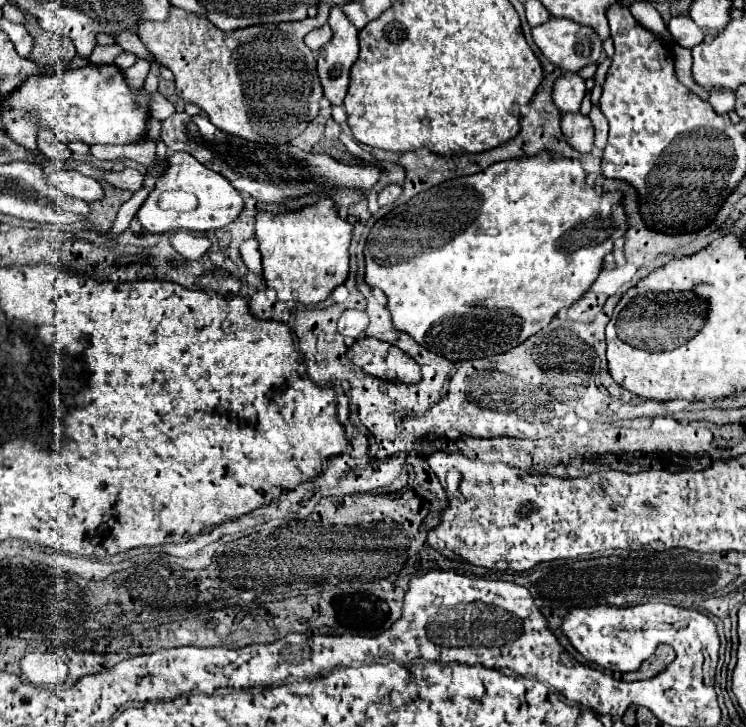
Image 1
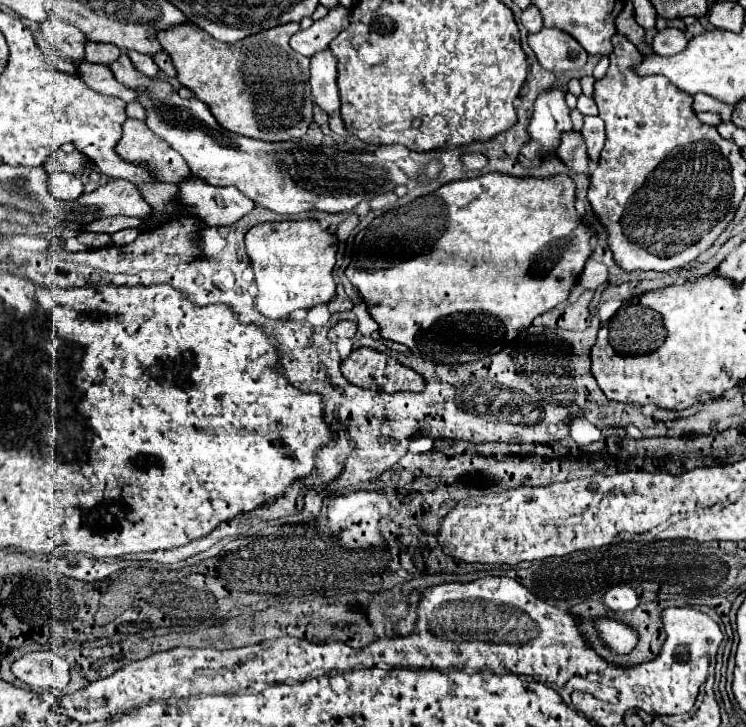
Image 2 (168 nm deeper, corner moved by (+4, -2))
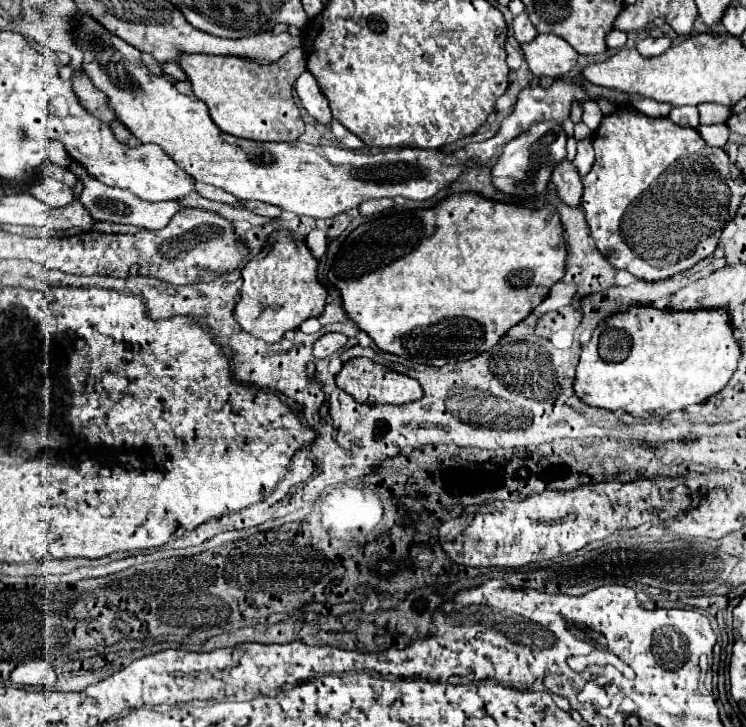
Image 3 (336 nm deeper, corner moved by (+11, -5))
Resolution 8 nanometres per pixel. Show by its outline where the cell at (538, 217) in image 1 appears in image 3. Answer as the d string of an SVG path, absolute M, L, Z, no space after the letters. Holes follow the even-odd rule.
M459 192L459 194L449 194L445 196L439 204L431 208L417 208L417 210L397 210L397 212L385 212L379 216L373 216L365 224L357 226L341 244L335 262L329 270L329 282L335 284L341 292L343 298L343 308L347 316L363 330L367 332L373 342L391 354L403 356L411 362L427 364L427 366L445 366L449 362L461 362L461 360L471 360L481 352L487 352L491 346L497 346L499 338L505 336L515 324L525 320L549 294L551 286L559 282L565 274L565 258L567 252L561 252L561 234L563 226L561 222L553 222L553 208L549 204L543 204L541 208L527 208L519 204L509 204L509 202L497 202L483 198L477 192Z

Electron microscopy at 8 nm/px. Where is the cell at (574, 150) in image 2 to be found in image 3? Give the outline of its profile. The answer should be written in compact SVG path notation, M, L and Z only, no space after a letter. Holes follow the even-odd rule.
M563 160L553 168L551 180L563 202L569 202L569 206L579 206L583 184L581 184L581 176L577 174L577 168L569 160Z

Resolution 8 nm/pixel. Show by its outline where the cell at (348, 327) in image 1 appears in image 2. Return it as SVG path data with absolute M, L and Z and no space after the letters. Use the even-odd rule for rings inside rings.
M338 321L332 329L330 329L330 333L328 333L328 337L332 339L332 341L336 341L336 339L344 339L344 337L356 337L356 333L358 333L358 329L356 329L356 323L352 323L352 321Z

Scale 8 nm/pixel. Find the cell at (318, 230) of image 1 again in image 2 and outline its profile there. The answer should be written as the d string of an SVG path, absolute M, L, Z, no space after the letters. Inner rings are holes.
M314 219L256 225L246 233L246 251L258 287L254 307L264 317L284 321L292 311L328 303L336 293L332 269L338 241Z

